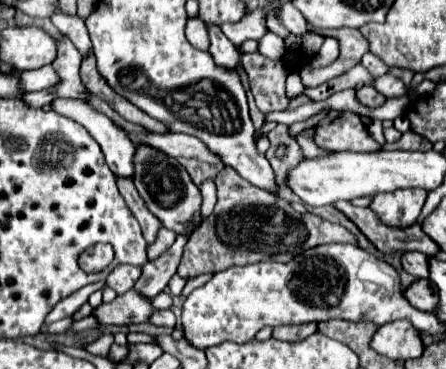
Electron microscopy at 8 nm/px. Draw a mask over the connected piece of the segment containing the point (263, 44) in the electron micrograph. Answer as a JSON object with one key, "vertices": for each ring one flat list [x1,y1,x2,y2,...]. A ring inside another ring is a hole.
{"vertices":[[268,31,259,41,259,53,275,61,280,61,285,54,284,40]]}

